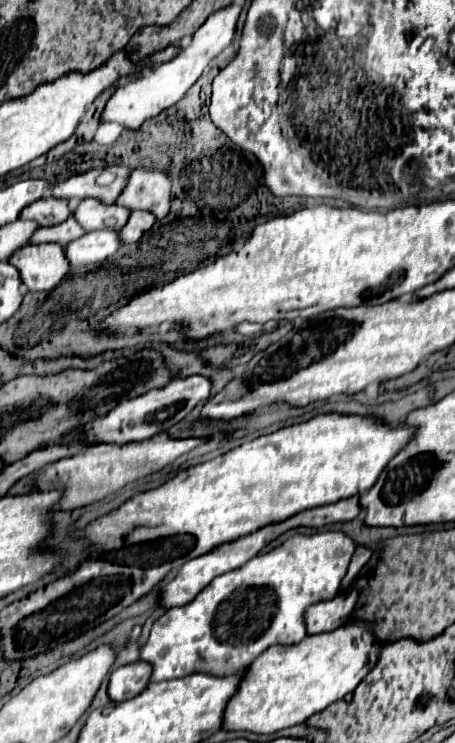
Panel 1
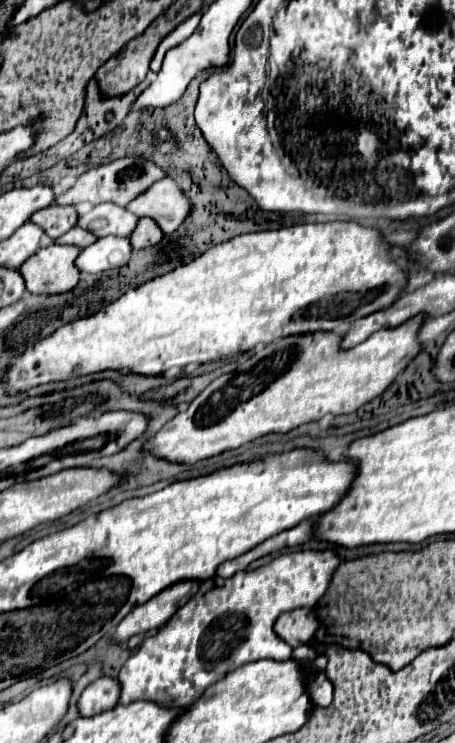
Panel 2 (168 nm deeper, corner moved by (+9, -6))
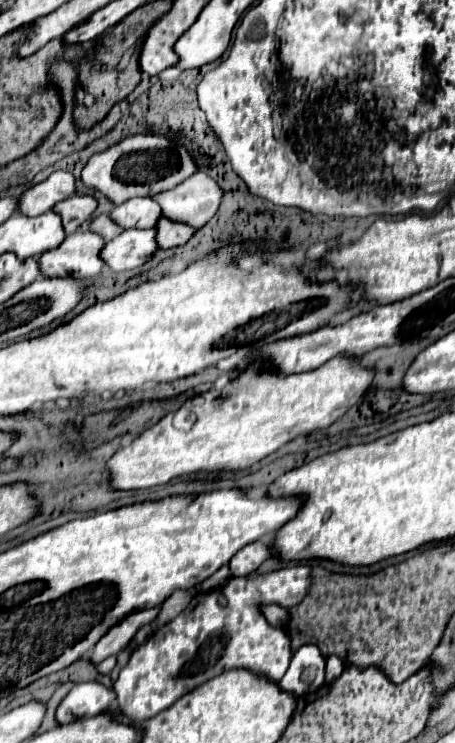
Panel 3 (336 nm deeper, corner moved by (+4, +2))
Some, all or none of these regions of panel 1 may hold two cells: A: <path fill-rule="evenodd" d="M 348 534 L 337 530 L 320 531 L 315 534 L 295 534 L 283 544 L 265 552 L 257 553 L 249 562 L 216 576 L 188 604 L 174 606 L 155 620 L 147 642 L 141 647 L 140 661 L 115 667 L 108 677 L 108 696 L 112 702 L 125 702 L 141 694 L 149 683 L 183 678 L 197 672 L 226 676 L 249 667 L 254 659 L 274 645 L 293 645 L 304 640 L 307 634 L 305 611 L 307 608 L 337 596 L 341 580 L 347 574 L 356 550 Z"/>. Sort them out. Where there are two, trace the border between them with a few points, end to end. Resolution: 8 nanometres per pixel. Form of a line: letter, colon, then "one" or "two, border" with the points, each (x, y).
A: two, border (140, 661), (144, 660), (152, 666), (150, 682)

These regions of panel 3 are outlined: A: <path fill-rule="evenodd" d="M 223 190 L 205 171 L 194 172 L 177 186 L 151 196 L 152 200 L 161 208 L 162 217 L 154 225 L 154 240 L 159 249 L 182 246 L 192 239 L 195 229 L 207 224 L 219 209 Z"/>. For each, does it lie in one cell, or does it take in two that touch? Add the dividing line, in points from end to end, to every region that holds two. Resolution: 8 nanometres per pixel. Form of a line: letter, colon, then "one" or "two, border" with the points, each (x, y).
A: two, border (162, 217), (167, 217), (173, 221), (181, 221), (196, 228)

